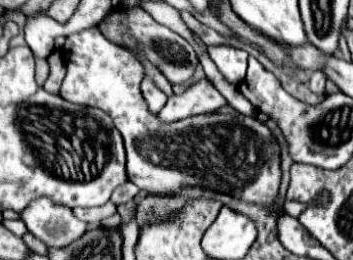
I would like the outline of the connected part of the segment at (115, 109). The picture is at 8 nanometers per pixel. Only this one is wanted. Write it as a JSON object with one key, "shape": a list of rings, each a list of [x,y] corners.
{"shape":[[[98,26],[83,30],[82,33],[68,35],[62,51],[64,51],[68,73],[64,77],[60,95],[78,105],[98,107],[114,119],[114,125],[120,129],[126,145],[128,179],[136,183],[138,189],[146,193],[170,195],[170,193],[176,193],[180,185],[202,185],[202,187],[218,189],[222,193],[230,193],[250,203],[262,203],[266,207],[274,203],[278,185],[280,185],[280,153],[270,129],[264,123],[260,123],[254,117],[246,117],[232,111],[230,105],[224,105],[212,113],[188,117],[176,123],[160,123],[152,113],[148,113],[144,105],[144,97],[140,93],[140,81],[144,79],[144,69],[140,61],[130,49],[110,43],[102,35]]]}

